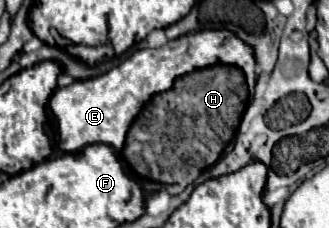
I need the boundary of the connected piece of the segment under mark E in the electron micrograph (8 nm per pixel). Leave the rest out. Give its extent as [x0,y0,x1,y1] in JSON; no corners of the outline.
[50,30,256,152]

